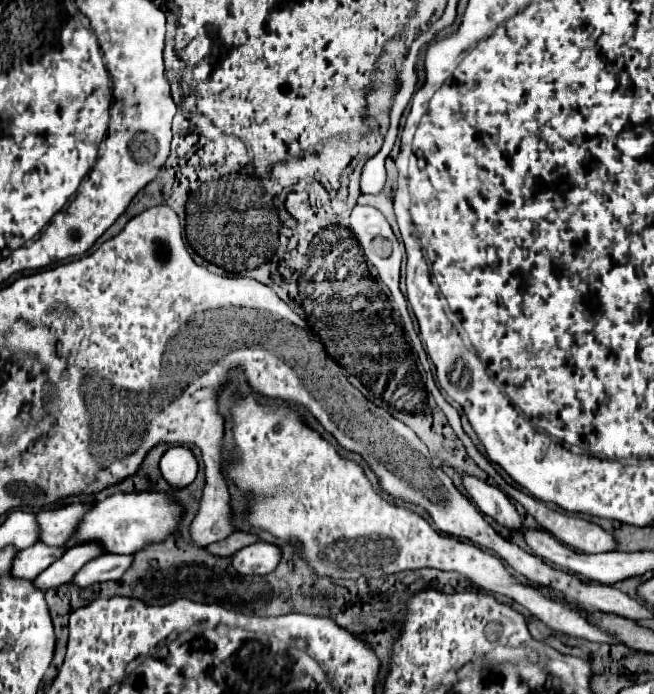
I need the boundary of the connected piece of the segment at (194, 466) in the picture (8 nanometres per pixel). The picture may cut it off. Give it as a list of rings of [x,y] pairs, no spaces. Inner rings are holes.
[[[174,445],[162,455],[160,471],[162,471],[162,477],[170,483],[170,487],[180,489],[194,481],[198,471],[198,461],[190,447]]]

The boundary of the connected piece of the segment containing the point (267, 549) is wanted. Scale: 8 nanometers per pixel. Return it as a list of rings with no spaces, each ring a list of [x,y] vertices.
[[[266,541],[252,543],[234,553],[234,567],[242,575],[266,575],[272,573],[282,559],[282,551]]]

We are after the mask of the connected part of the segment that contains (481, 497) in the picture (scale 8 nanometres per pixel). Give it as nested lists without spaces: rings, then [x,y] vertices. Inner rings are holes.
[[[462,475],[462,485],[466,487],[468,495],[472,497],[476,507],[484,515],[490,515],[494,521],[498,521],[500,525],[504,525],[512,531],[520,529],[520,525],[522,525],[520,513],[516,511],[512,501],[498,487],[488,485],[486,481],[470,477],[470,475]]]

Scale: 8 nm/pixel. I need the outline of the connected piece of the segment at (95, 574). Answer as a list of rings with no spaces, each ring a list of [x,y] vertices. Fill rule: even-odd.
[[[104,553],[90,563],[86,563],[76,575],[74,583],[78,587],[88,587],[92,583],[108,581],[108,579],[120,579],[126,569],[132,565],[134,557],[132,555],[116,555],[116,553]]]

